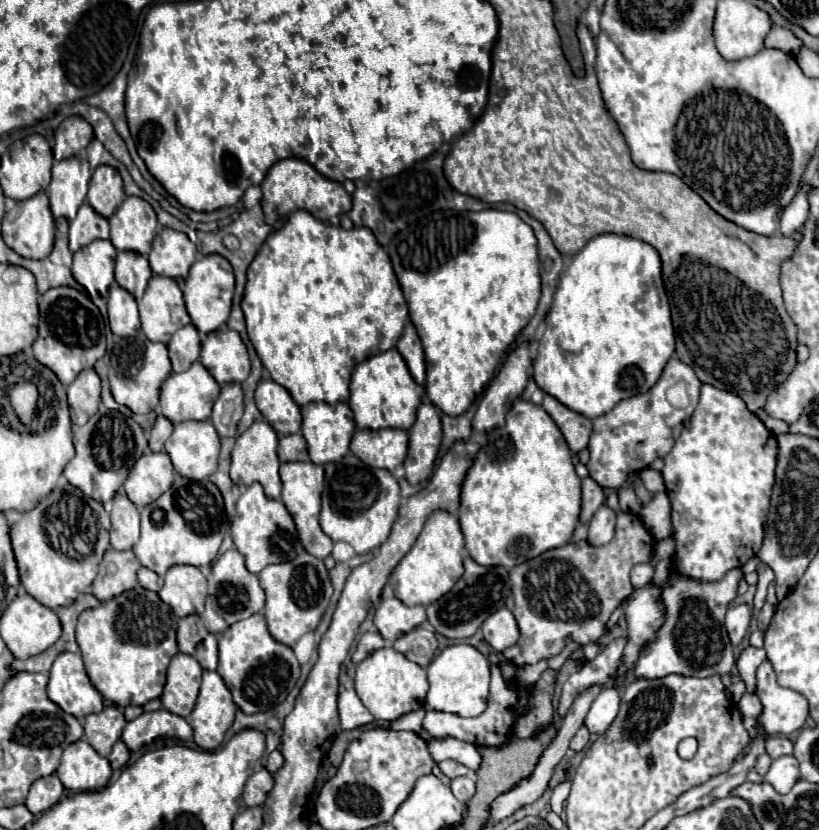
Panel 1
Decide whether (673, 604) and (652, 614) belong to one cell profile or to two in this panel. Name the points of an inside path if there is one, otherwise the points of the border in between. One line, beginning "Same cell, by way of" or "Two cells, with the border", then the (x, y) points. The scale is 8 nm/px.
Two cells, with the border (631, 671), (637, 663), (641, 648), (655, 637), (656, 631), (663, 625), (664, 612), (663, 606), (660, 604), (661, 587)

